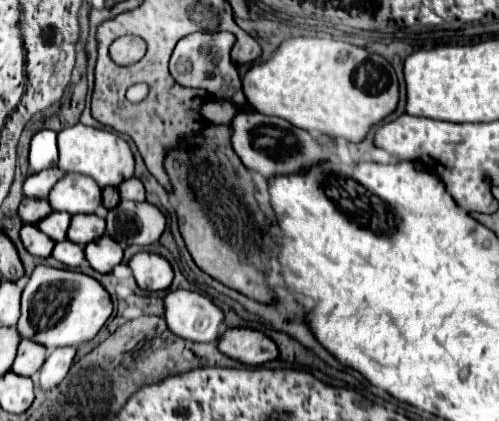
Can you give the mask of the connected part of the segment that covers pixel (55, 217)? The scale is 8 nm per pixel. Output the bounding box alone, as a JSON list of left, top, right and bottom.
[36,211,70,241]

